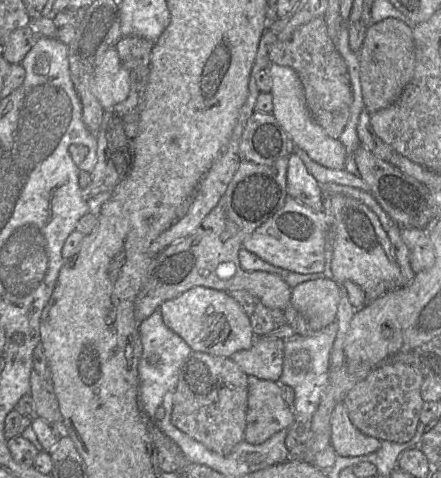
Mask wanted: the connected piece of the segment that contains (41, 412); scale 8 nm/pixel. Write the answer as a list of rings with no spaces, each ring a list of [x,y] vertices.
[[[32,371],[30,375],[30,392],[35,405],[35,417],[52,424],[62,422],[58,399],[51,381],[45,380]]]

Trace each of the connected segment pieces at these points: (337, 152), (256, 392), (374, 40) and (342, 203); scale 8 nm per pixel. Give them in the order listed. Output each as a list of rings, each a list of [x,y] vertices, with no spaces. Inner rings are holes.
[[[271,64],[268,74],[272,80],[270,94],[273,97],[272,115],[290,136],[295,147],[304,150],[316,163],[335,170],[344,170],[348,154],[345,146],[329,137],[324,129],[313,119],[305,101],[304,91],[297,73],[288,66]]]
[[[247,376],[248,397],[244,440],[258,445],[282,429],[288,429],[295,421],[292,406],[283,397],[277,381]]]
[[[387,18],[367,27],[359,51],[359,80],[366,111],[372,114],[392,105],[414,72],[414,44],[411,24]]]
[[[342,194],[323,196],[323,211],[328,224],[327,244],[325,244],[326,263],[338,283],[346,280],[359,285],[365,293],[366,303],[385,293],[403,287],[403,279],[391,252],[391,245],[375,213],[364,203]]]

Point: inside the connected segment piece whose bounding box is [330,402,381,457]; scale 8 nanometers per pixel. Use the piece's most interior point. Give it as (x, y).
(346, 440)

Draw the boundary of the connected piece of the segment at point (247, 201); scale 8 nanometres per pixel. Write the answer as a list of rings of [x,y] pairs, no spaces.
[[[289,155],[272,165],[241,161],[225,193],[199,227],[153,258],[135,300],[134,312],[138,322],[159,310],[165,301],[197,286],[226,292],[246,290],[266,307],[282,311],[291,305],[291,287],[284,277],[265,271],[247,271],[242,268],[238,256],[246,237],[278,212],[289,197],[286,183],[288,161]]]

